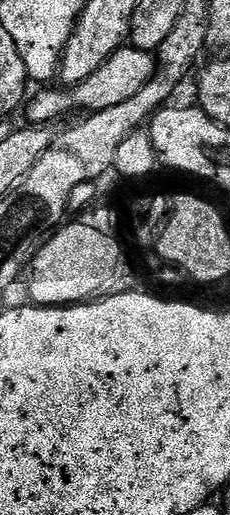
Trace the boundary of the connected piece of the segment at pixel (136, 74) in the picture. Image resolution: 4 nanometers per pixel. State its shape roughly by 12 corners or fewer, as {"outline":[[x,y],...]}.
{"outline":[[126,46],[71,91],[45,86],[24,105],[49,126],[73,104],[89,114],[135,98],[153,77],[150,53]]}

